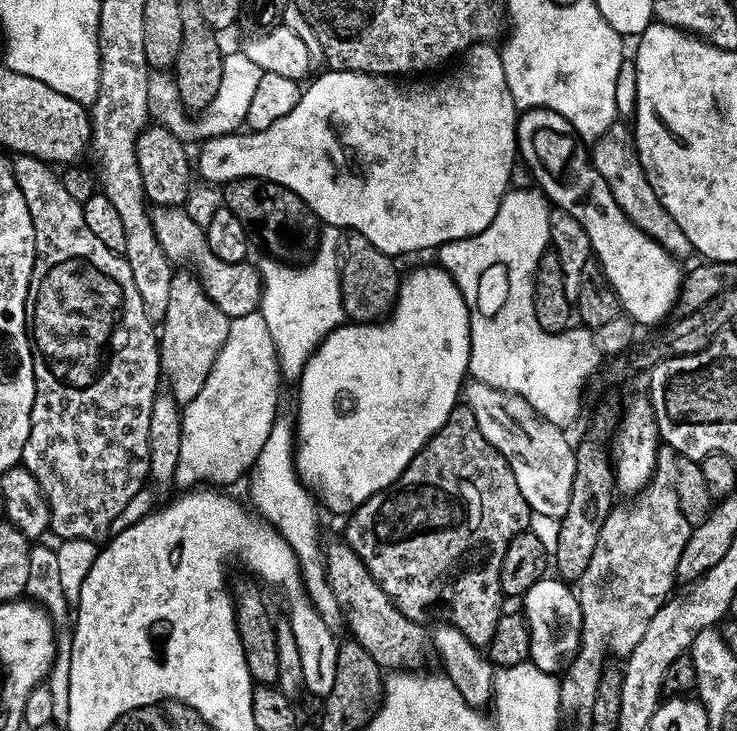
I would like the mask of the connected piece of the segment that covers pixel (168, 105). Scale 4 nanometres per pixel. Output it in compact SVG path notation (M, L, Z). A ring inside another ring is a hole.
M242 50L228 52L224 57L222 66L222 80L220 89L212 103L199 113L200 120L188 121L189 109L184 107L180 100L180 95L176 89L175 79L166 77L164 74L152 74L148 78L148 110L153 121L164 125L166 130L170 130L179 140L185 142L203 142L211 140L214 136L233 135L247 121L250 101L254 98L254 90L258 90L260 81L260 68L246 58Z

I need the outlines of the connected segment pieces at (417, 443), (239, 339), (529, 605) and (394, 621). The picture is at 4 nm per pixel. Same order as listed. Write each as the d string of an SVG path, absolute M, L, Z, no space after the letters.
M416 268L409 276L405 275L400 282L400 293L391 312L379 322L357 324L345 322L335 328L312 352L312 357L306 362L302 374L298 378L300 384L300 421L294 424L294 461L295 472L300 480L318 497L319 503L332 512L351 513L362 502L366 502L374 494L386 490L410 466L410 462L426 446L426 442L450 418L453 408L457 407L462 396L462 383L469 375L468 354L471 349L468 307L454 282L454 278L445 268Z
M260 311L231 317L228 321L226 342L222 350L218 350L218 358L202 390L198 390L196 397L183 409L180 421L182 448L178 450L175 483L180 483L181 489L188 490L205 482L228 486L224 484L234 483L239 476L247 477L258 454L262 449L268 448L272 440L270 430L278 415L276 402L280 396L280 384L282 385L280 363L276 357L274 342L270 338L270 330L266 330L266 322Z
M559 578L539 580L522 597L522 611L530 630L528 660L543 672L563 673L580 649L582 610L575 591Z
M342 540L330 543L327 541L322 553L326 579L338 600L343 622L351 639L362 645L370 658L374 658L374 662L384 670L392 670L397 666L416 670L421 667L419 664L426 663L428 652L430 656L430 644L425 633L424 636L420 633L421 625L404 617L352 548Z

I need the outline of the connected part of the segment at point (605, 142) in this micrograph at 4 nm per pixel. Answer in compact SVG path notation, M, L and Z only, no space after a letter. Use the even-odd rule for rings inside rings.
M623 123L611 124L605 132L595 137L593 144L596 145L591 145L590 148L593 166L598 170L598 174L602 174L606 186L610 186L610 194L614 194L614 202L622 206L622 214L626 214L626 218L630 218L630 222L634 222L634 226L638 226L642 234L654 238L674 257L685 258L684 256L693 255L691 242L686 238L686 234L682 234L678 222L670 218L670 214L662 206L658 194L654 194L646 178L644 167L638 158L633 129L629 125L627 128Z

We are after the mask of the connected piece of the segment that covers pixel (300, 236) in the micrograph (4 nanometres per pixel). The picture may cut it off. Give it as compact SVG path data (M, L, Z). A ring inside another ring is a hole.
M247 176L229 180L223 185L222 192L223 207L230 209L240 219L249 237L255 243L257 240L267 255L281 262L307 262L312 259L316 247L320 245L321 221L308 209L307 202L293 196L286 186Z

